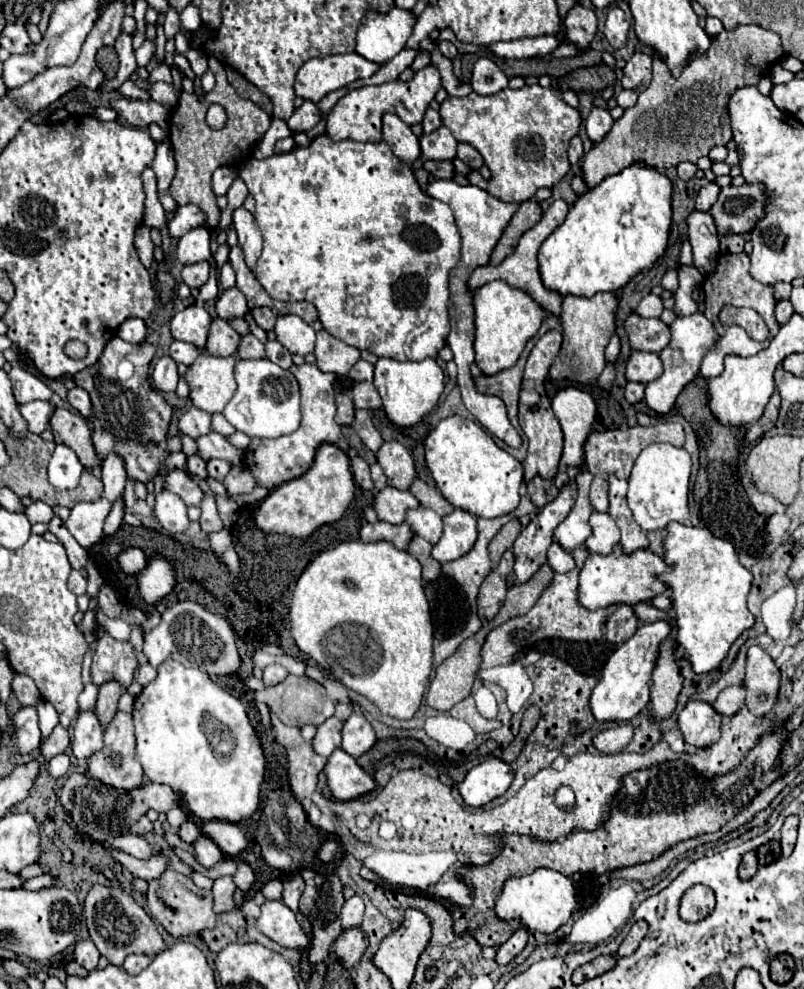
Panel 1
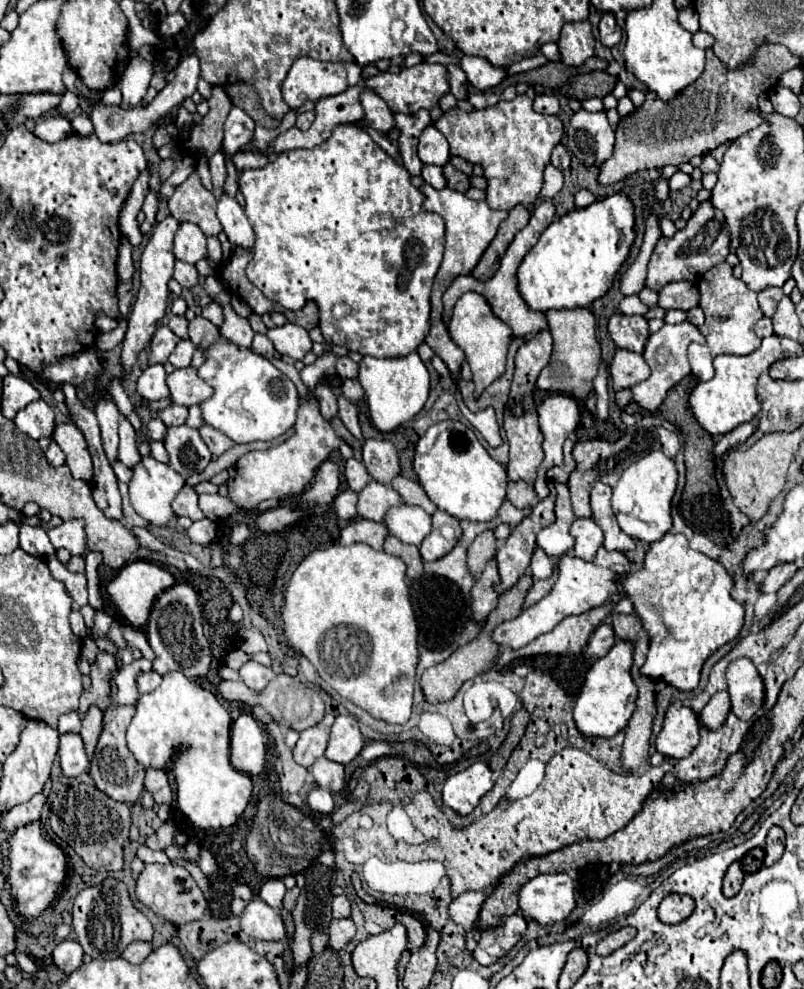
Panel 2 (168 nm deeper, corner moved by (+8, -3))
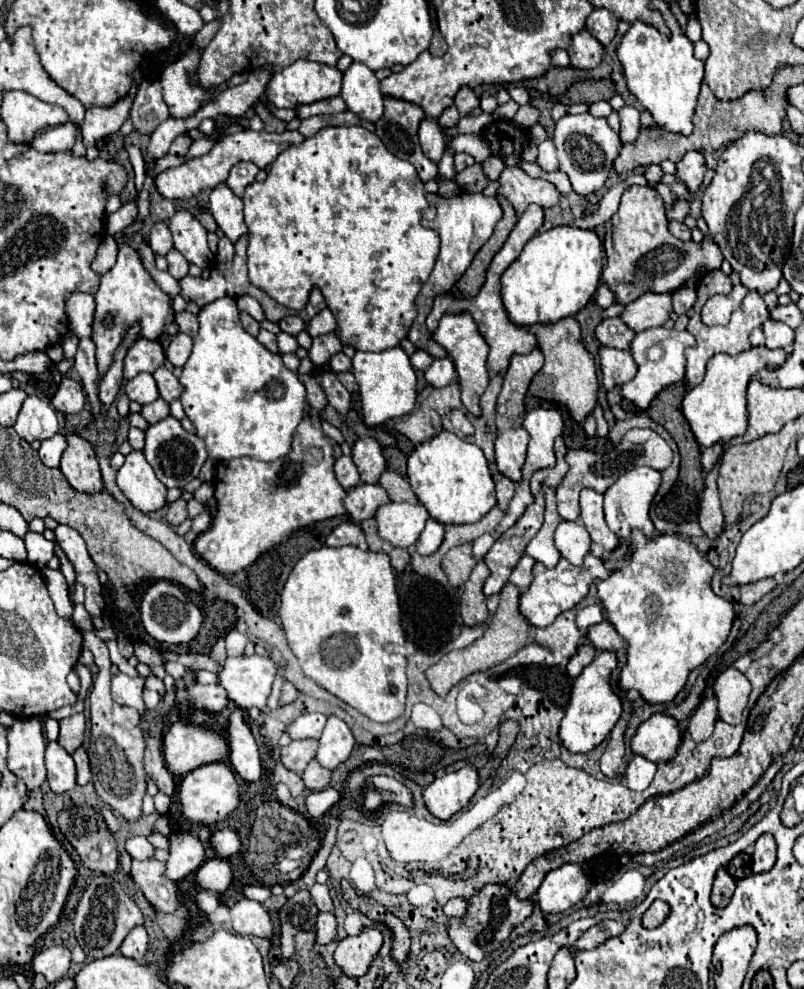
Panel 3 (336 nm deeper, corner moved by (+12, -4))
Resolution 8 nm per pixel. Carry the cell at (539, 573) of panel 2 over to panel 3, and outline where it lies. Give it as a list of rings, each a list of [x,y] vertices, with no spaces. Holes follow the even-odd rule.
[[[522,556],[520,562],[516,564],[516,568],[512,570],[508,582],[514,584],[514,586],[518,586],[518,588],[526,588],[532,582],[532,566],[534,564],[536,562],[530,556]]]

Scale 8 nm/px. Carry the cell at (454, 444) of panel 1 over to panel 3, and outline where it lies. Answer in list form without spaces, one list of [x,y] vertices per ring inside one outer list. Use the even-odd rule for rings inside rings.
[[[440,432],[428,442],[420,444],[410,456],[408,456],[408,482],[418,498],[418,502],[428,510],[430,518],[434,518],[440,524],[472,524],[480,520],[484,514],[488,514],[496,506],[496,492],[494,492],[494,480],[488,470],[488,462],[482,454],[482,450],[476,444],[464,442],[452,432]]]

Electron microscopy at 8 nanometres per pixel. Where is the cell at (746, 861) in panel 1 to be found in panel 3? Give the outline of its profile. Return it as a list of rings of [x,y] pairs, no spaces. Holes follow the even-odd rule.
[[[720,868],[716,872],[714,886],[712,886],[712,904],[716,908],[724,908],[730,902],[732,894],[734,894],[734,888],[736,888],[736,882],[732,880],[732,876],[724,868]]]

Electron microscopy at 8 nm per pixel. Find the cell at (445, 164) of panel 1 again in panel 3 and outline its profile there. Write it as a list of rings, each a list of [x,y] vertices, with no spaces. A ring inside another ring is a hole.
[[[474,164],[456,174],[456,184],[466,192],[482,192],[488,186],[488,178],[482,170],[482,164]]]

